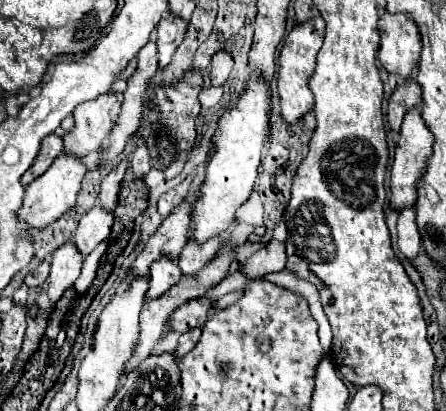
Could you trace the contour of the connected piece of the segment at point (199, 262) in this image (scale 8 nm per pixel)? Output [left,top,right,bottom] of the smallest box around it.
[177,238,221,276]

